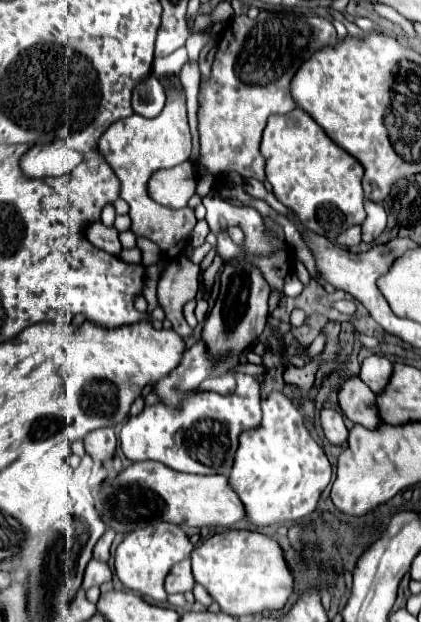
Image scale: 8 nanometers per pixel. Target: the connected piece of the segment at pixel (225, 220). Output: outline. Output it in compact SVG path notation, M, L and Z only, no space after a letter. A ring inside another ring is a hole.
M219 195L203 197L203 205L207 207L207 223L211 223L211 233L217 235L217 253L223 259L231 259L239 253L239 247L229 239L227 227L237 225L245 231L245 251L247 253L271 253L279 249L279 241L267 237L267 227L253 207L233 205L223 201Z

